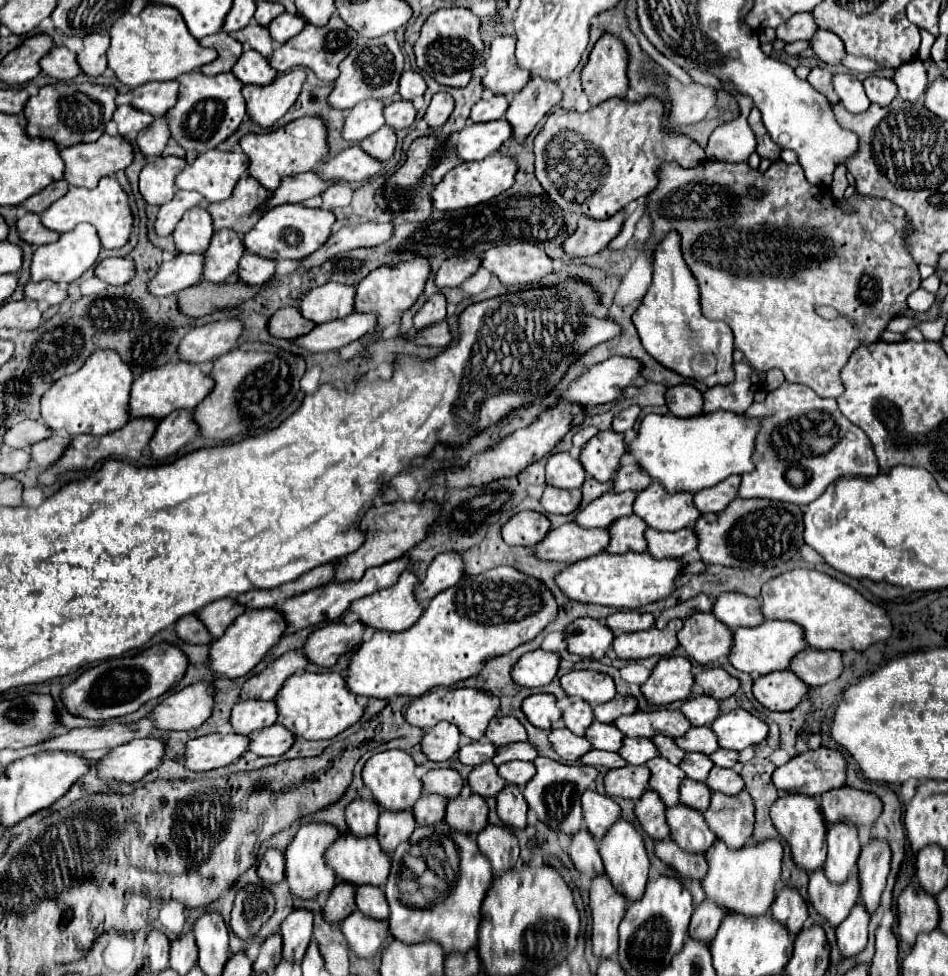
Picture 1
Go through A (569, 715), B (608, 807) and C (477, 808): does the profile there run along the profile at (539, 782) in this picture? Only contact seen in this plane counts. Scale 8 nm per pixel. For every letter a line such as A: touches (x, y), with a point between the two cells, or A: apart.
A: apart
B: touches (581, 806)
C: apart

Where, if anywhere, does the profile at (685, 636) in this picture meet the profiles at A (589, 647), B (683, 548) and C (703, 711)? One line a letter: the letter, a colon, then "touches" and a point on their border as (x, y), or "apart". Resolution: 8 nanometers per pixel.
A: apart
B: apart
C: apart

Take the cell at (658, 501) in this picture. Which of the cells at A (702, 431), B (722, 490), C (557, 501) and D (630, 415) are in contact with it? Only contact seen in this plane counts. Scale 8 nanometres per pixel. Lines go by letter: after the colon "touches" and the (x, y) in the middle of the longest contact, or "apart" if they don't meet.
A: touches (669, 490)
B: touches (696, 505)
C: apart
D: apart

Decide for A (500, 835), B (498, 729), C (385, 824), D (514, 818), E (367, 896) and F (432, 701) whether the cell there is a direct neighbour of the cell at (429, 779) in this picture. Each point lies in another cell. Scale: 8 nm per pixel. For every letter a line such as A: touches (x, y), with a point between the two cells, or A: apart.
A: apart
B: apart
C: apart
D: apart
E: apart
F: apart

